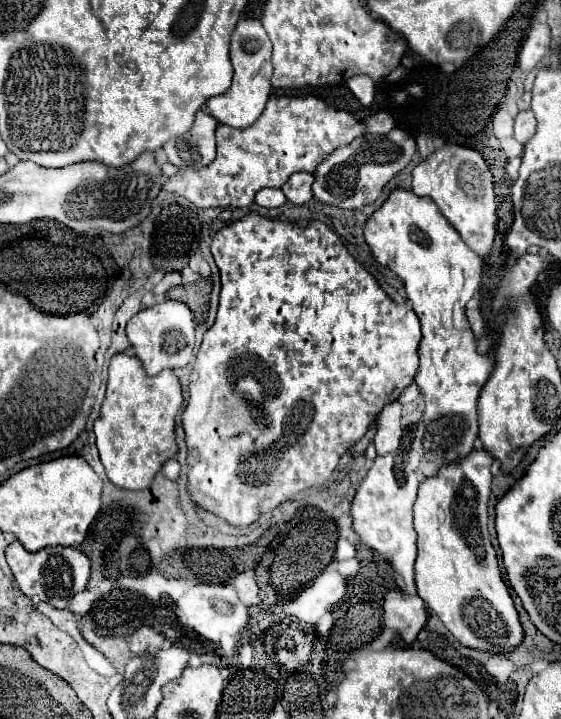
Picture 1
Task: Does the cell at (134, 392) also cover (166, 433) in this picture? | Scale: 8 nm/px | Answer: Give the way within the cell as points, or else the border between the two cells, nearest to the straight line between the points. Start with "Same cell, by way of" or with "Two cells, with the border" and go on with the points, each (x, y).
Same cell, by way of (154, 401), (158, 424)

